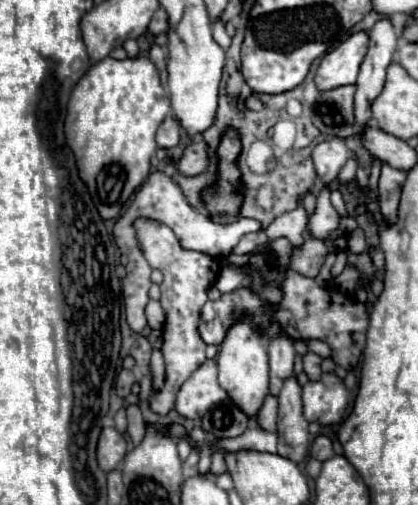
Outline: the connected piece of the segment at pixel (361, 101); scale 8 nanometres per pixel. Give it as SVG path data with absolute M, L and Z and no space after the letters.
M381 20L369 32L369 52L361 64L355 92L355 118L359 128L371 120L371 102L385 84L385 68L393 60L399 36L389 20Z

